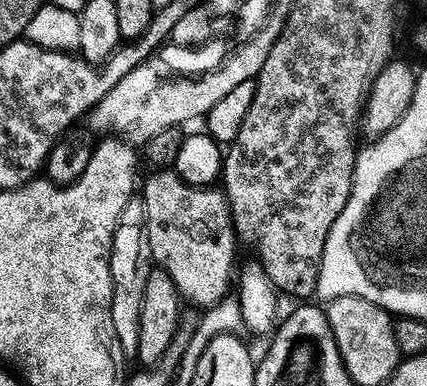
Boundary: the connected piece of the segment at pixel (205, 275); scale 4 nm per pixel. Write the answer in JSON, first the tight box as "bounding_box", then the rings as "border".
{"bounding_box":[141,170,237,309],"border":[[[174,170],[153,172],[141,184],[147,252],[173,278],[184,301],[192,300],[210,309],[215,306],[210,304],[217,303],[226,294],[227,283],[233,280],[231,267],[235,264],[237,237],[227,197],[218,187],[185,183]]]}

